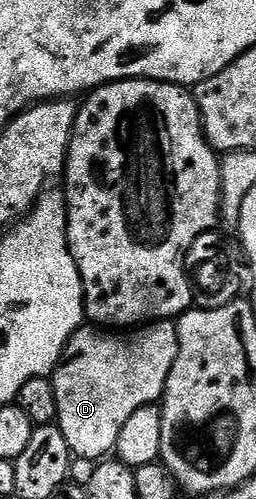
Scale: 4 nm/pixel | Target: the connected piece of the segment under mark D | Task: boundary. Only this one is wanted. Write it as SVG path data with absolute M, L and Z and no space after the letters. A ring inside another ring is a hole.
M154 321L128 333L110 333L89 325L82 326L81 330L75 332L69 338L64 356L51 376L57 402L55 423L60 427L70 452L76 458L78 455L81 459L104 460L108 456L105 454L108 451L110 454L116 448L119 429L127 425L127 417L131 417L135 409L156 404L165 394L167 377L175 365L178 353L177 325L173 321Z

